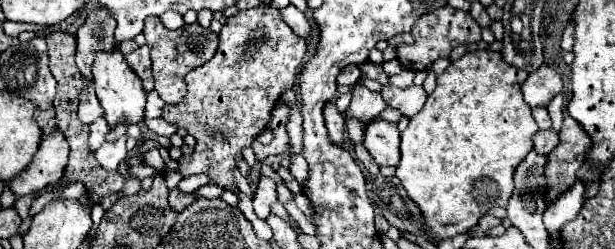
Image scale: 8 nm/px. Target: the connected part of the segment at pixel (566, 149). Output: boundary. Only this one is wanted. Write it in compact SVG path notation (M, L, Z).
M564 115L564 125L560 129L560 143L548 155L544 177L546 177L546 205L554 203L568 187L576 183L576 171L582 167L590 147L590 137L584 129L570 117Z

